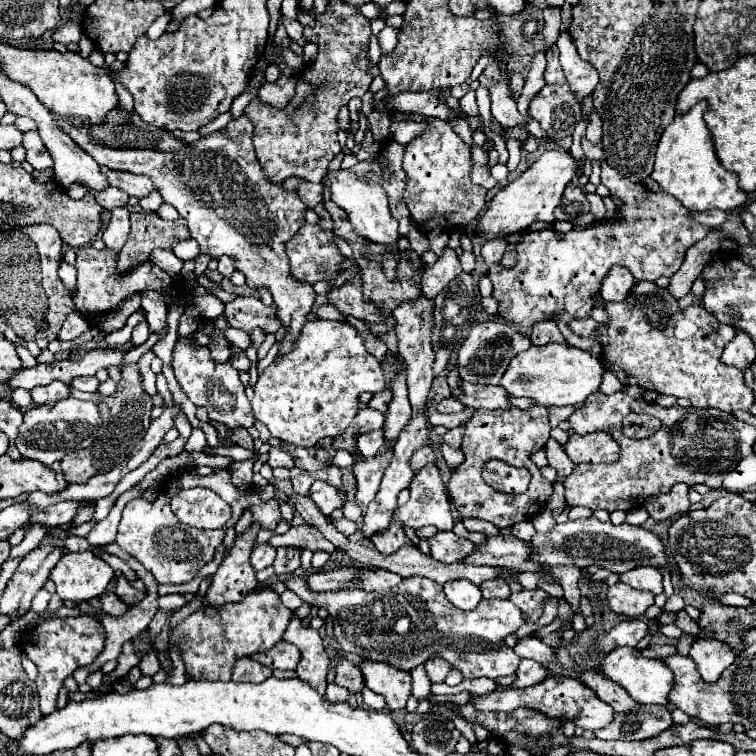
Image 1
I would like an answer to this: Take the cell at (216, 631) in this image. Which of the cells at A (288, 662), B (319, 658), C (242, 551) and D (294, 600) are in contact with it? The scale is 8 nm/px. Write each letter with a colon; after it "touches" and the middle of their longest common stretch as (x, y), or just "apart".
A: touches (268, 649)
B: touches (287, 626)
C: touches (227, 602)
D: touches (285, 604)

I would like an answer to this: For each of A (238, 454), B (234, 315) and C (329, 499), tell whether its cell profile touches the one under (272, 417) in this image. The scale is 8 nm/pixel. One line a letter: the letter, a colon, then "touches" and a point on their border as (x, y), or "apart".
A: apart
B: apart
C: apart

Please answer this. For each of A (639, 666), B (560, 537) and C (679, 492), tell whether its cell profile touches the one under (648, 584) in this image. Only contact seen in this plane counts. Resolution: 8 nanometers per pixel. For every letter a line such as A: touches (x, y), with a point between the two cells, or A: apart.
A: apart
B: touches (638, 567)
C: apart

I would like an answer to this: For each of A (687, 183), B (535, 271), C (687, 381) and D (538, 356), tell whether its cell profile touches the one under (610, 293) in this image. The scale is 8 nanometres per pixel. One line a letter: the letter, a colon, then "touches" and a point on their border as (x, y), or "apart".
A: apart
B: touches (614, 265)
C: touches (624, 297)
D: apart

